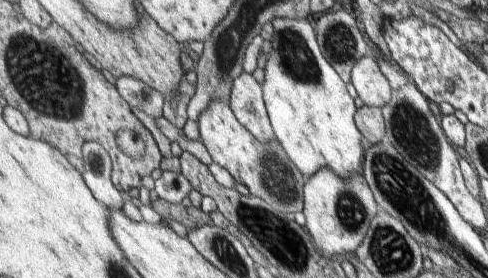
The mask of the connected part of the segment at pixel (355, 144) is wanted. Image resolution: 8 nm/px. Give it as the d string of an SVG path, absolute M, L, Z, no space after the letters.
M278 18L272 24L275 35L271 41L272 51L264 69L263 96L277 139L294 165L308 179L321 167L329 167L345 178L349 178L354 172L363 173L366 146L363 133L355 122L359 108L354 103L354 97L348 93L346 82L324 57L318 43L317 29L304 18Z

